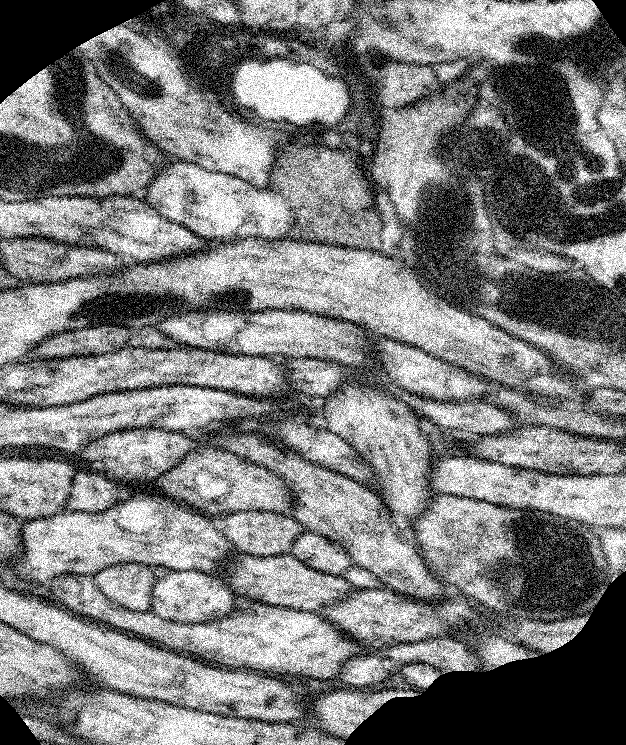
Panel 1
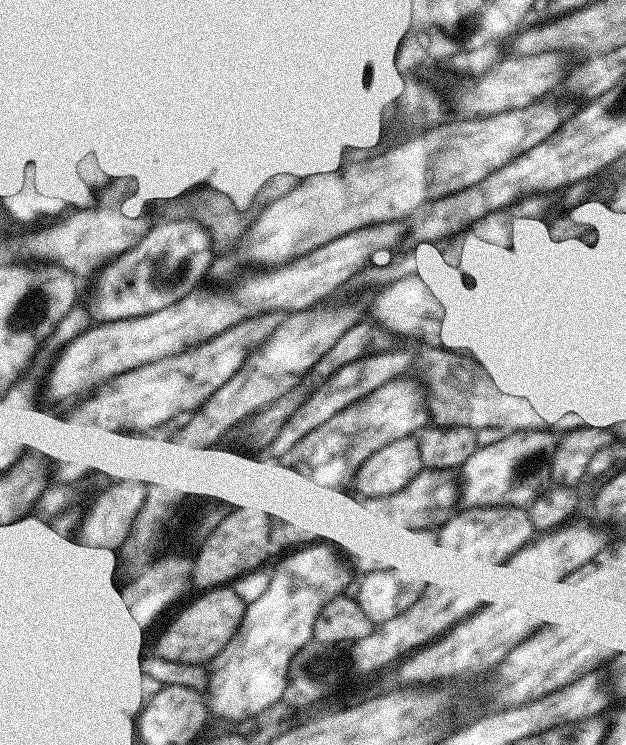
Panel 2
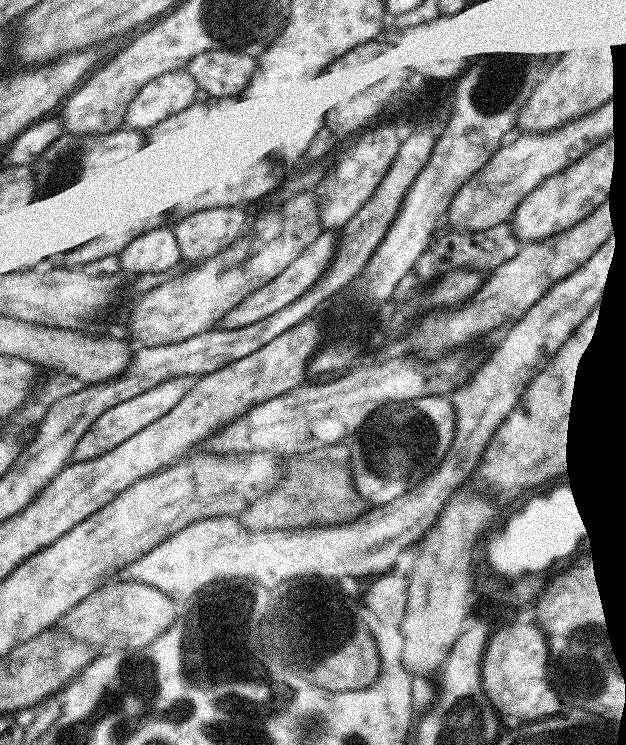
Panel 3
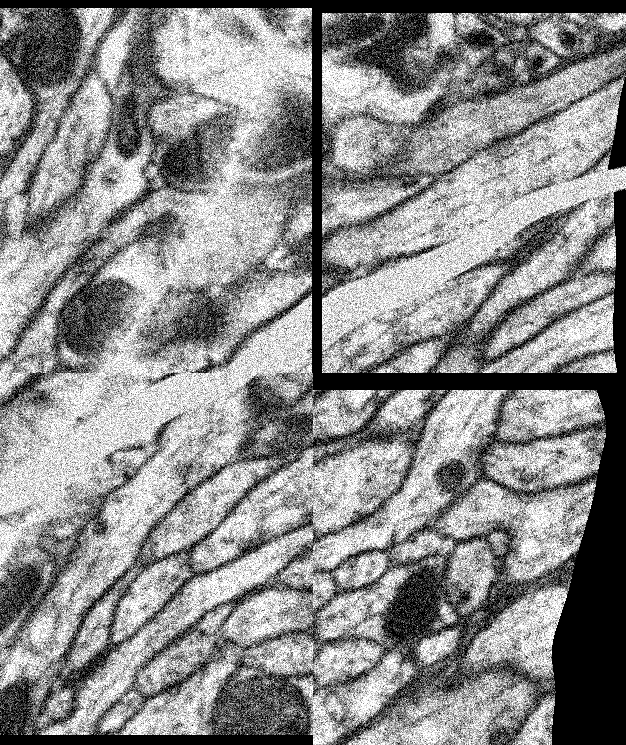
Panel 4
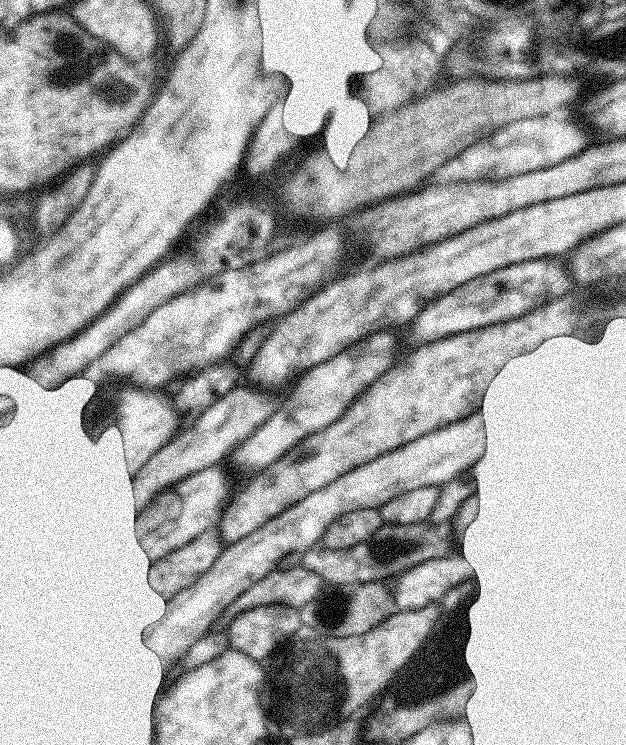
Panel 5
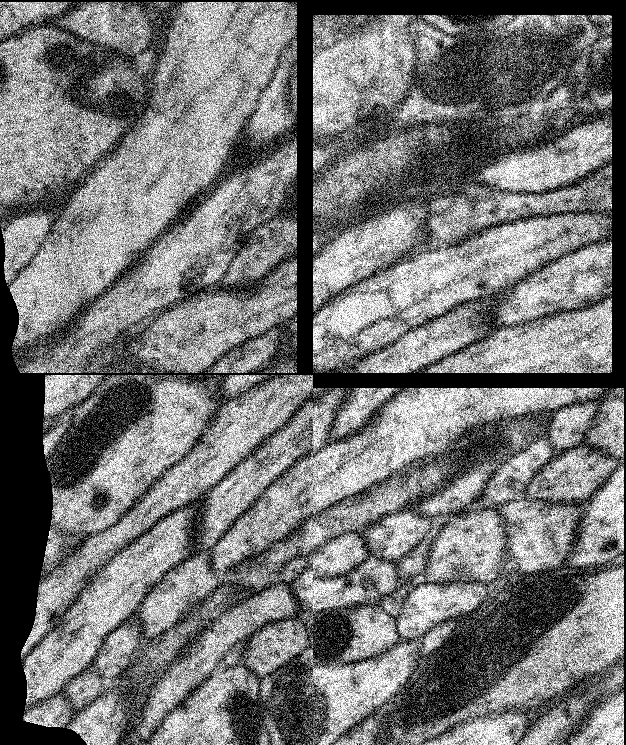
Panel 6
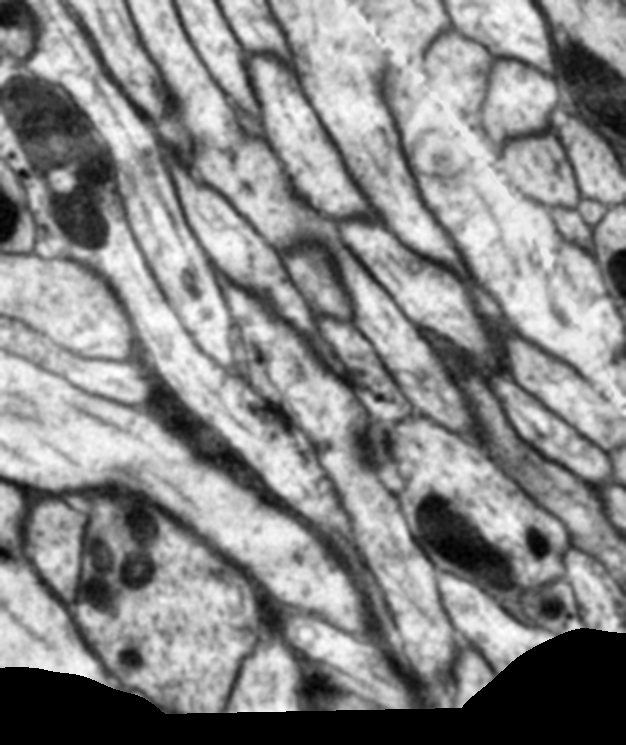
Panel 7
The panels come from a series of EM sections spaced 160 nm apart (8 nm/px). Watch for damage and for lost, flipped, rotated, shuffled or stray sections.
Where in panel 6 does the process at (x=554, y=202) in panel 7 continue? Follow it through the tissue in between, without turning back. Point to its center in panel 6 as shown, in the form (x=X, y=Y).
(x=473, y=548)

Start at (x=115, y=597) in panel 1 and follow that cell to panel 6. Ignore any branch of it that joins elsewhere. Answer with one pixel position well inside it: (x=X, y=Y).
(x=334, y=638)

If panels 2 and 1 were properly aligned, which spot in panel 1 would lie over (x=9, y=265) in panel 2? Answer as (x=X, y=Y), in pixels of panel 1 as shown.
(x=146, y=105)

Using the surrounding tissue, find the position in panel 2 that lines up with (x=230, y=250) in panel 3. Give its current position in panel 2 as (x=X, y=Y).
(x=359, y=456)

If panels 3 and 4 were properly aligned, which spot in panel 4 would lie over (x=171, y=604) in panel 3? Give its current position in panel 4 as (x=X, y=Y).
(x=355, y=159)

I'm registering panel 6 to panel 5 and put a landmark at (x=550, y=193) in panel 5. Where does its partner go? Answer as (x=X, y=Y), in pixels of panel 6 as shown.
(x=537, y=217)

